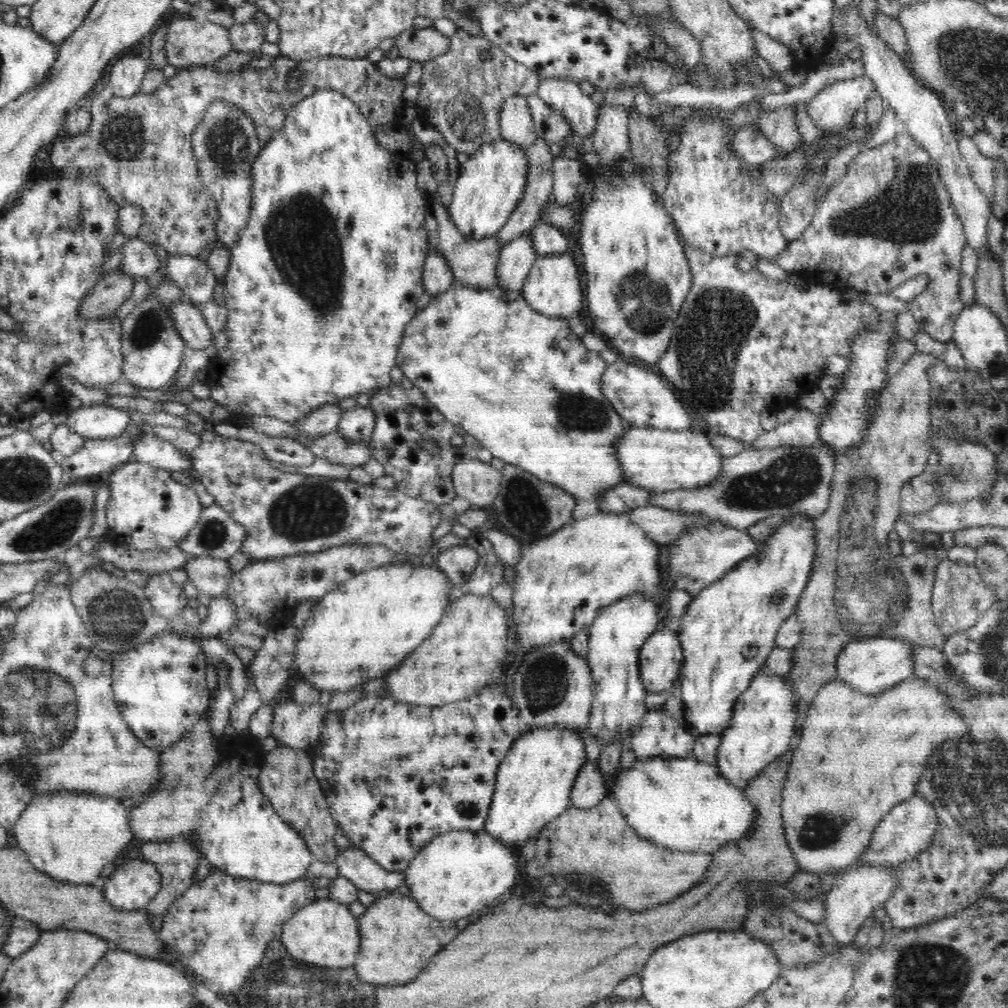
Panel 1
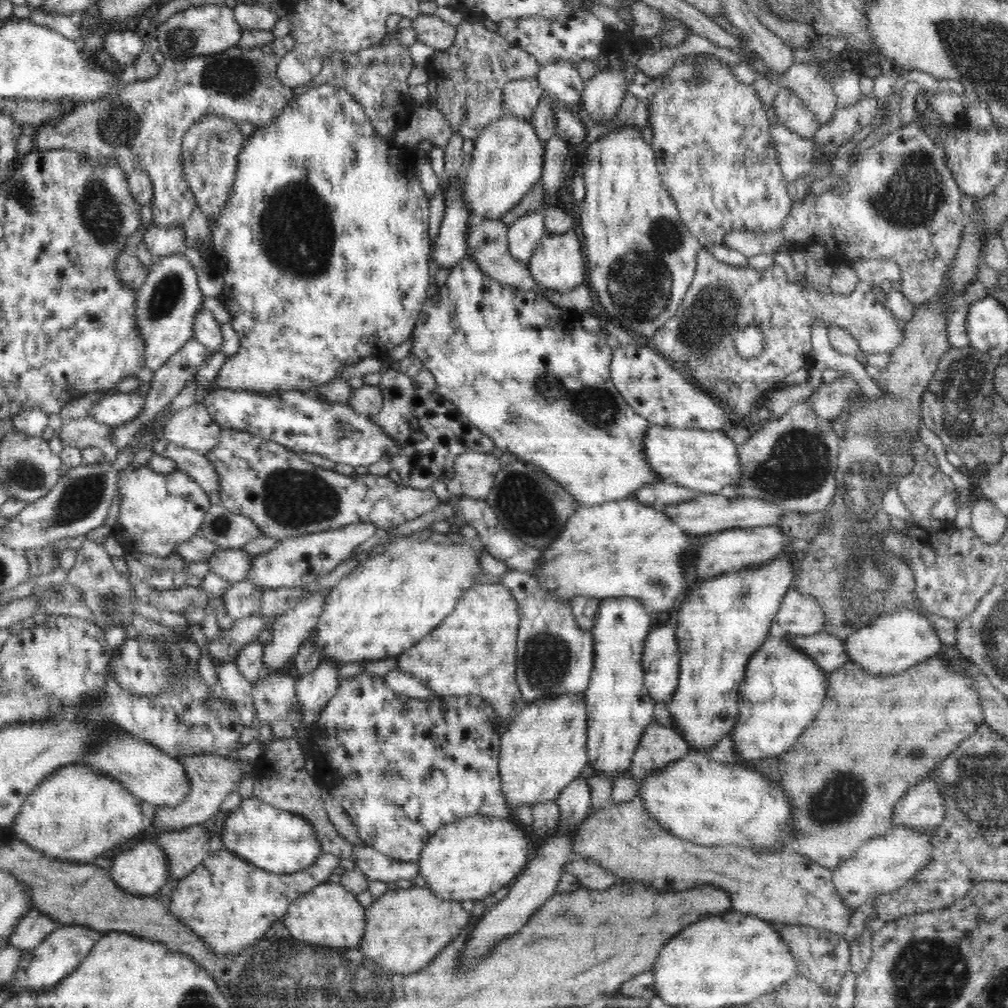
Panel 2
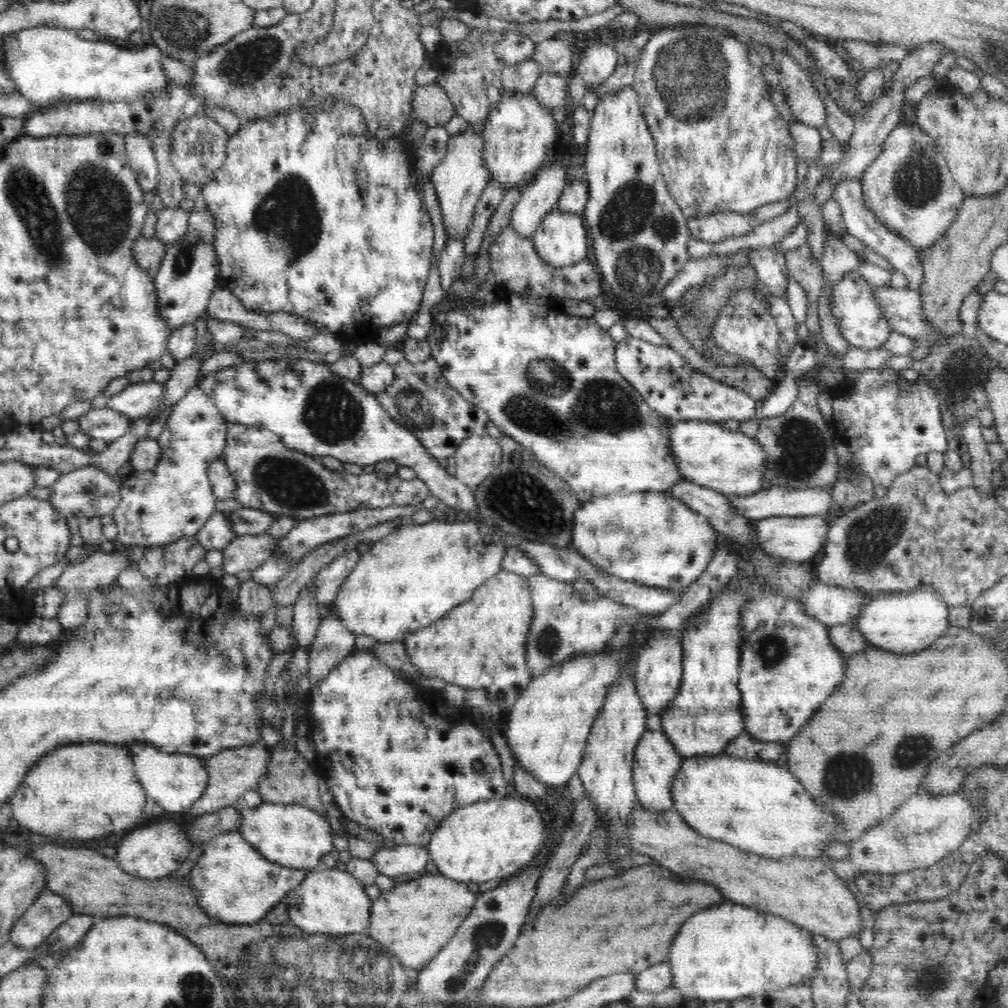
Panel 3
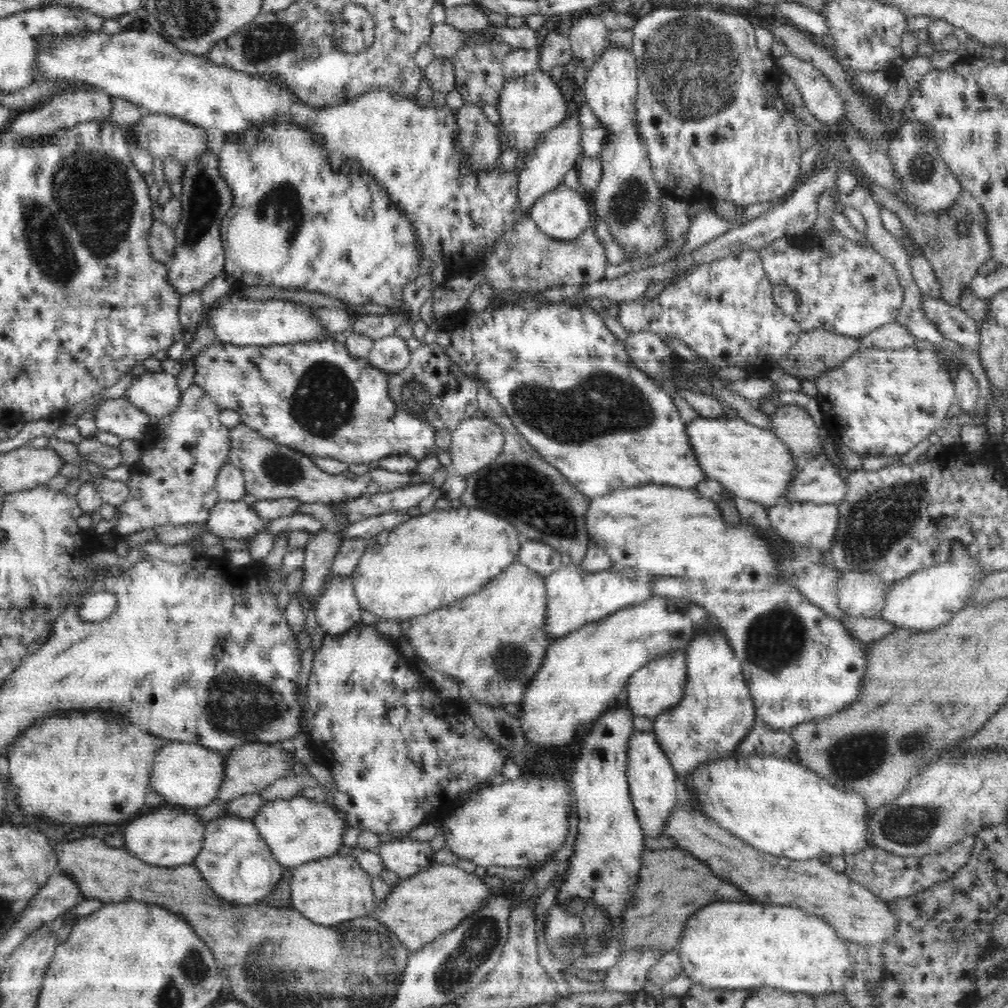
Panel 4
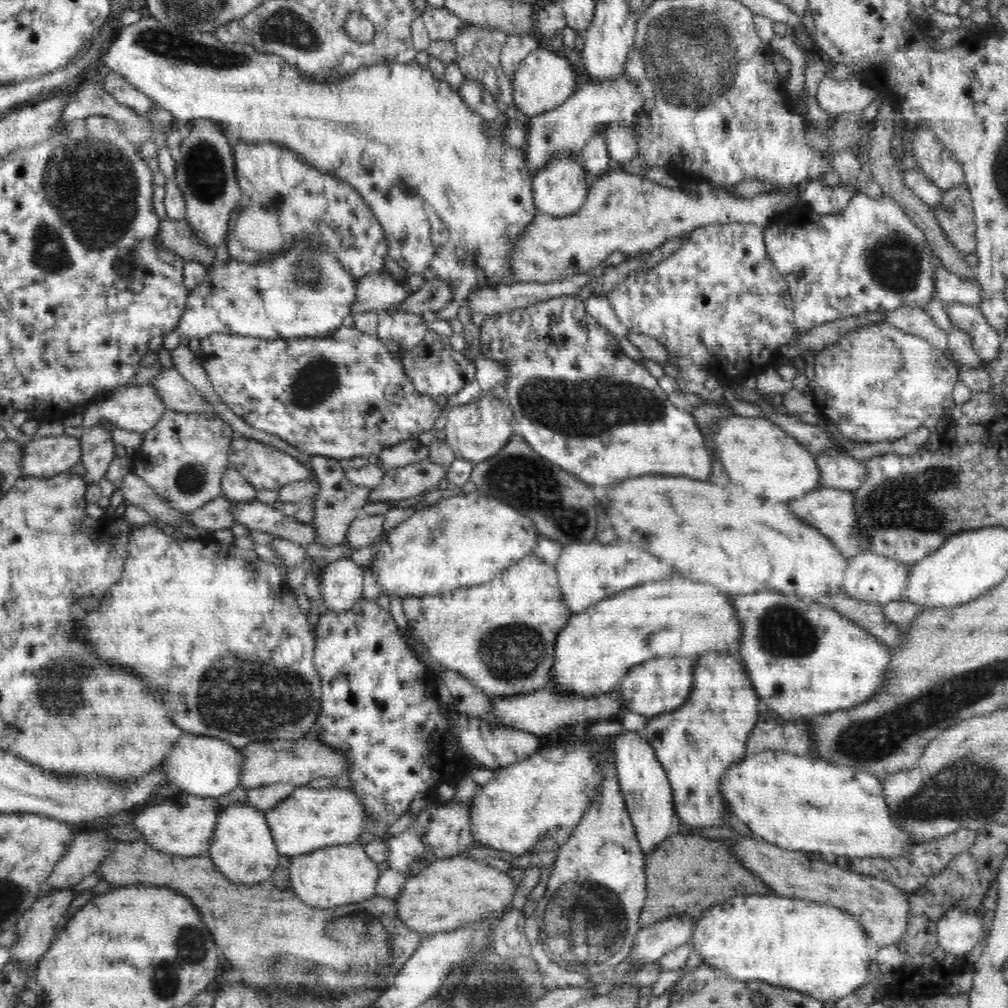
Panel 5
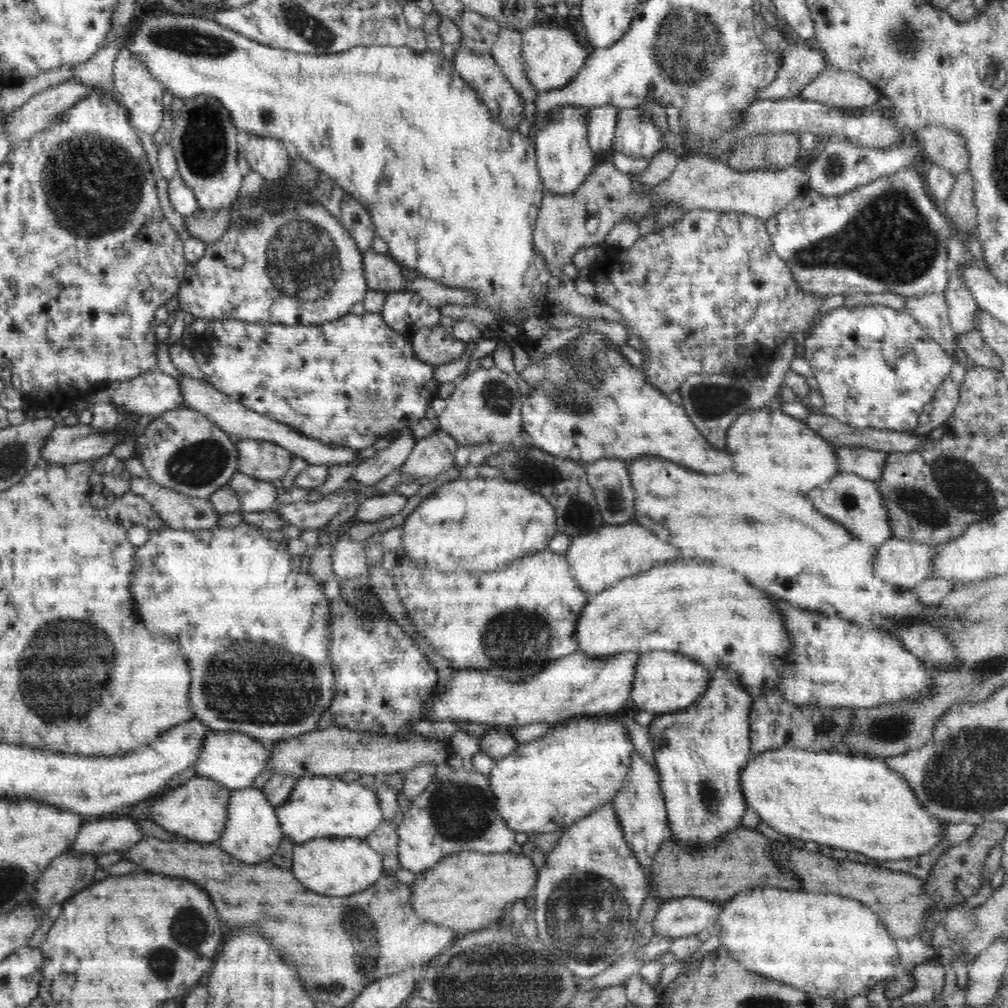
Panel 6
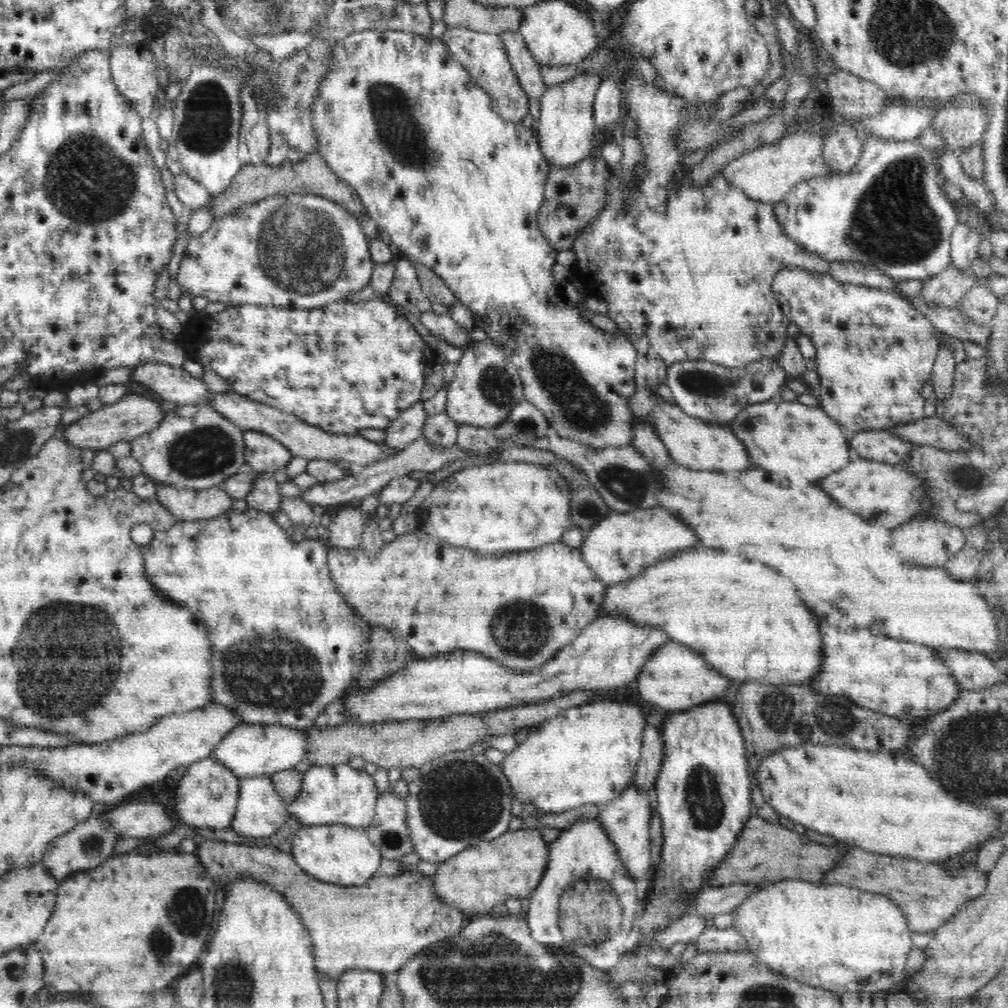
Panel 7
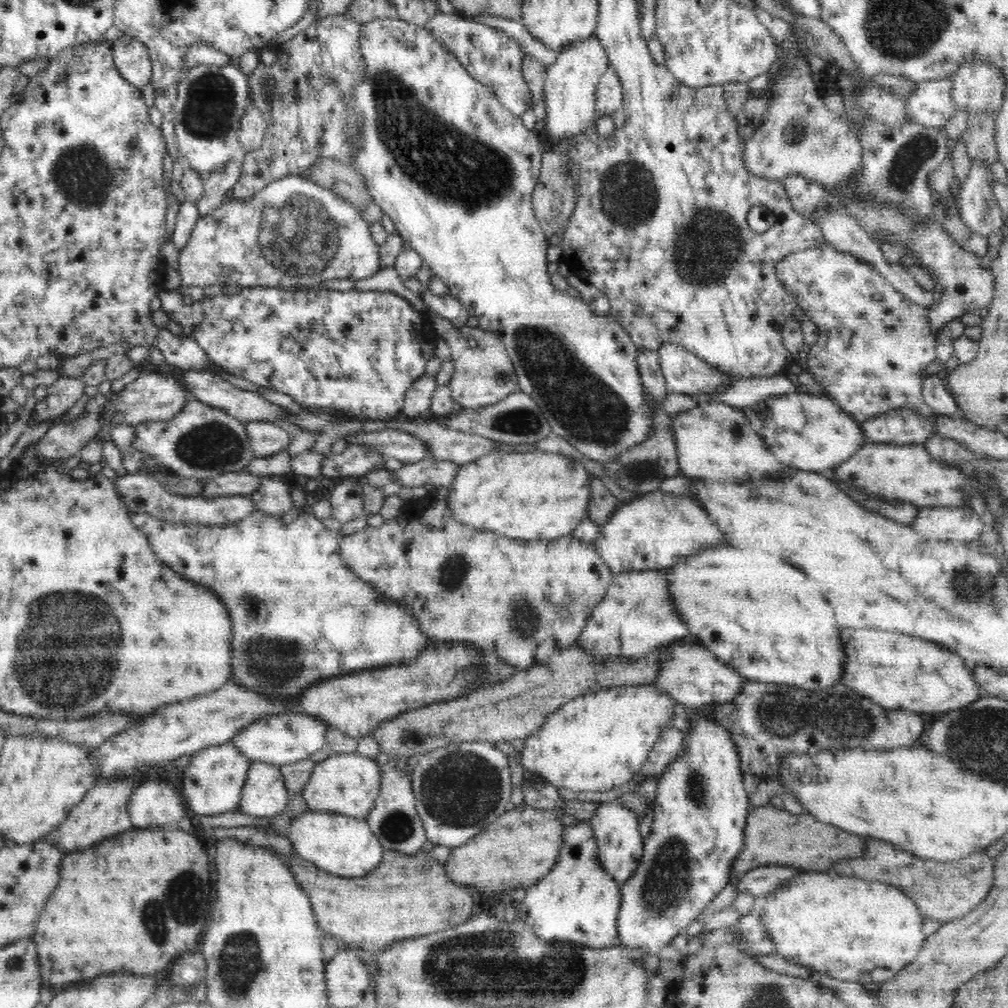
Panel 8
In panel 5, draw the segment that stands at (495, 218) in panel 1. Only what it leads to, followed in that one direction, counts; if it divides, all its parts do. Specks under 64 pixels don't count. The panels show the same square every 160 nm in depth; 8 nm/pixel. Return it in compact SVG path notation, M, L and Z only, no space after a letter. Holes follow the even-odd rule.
M542 46L536 47L527 57L524 57L511 83L514 105L528 117L528 122L533 116L562 106L575 91L577 76L570 63L563 53L550 51Z

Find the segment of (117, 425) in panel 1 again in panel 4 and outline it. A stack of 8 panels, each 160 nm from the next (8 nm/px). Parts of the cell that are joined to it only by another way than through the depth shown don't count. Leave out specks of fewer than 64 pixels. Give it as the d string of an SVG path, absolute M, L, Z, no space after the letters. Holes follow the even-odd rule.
M164 371L145 372L134 380L124 397L153 419L162 418L174 412L182 398L176 377Z

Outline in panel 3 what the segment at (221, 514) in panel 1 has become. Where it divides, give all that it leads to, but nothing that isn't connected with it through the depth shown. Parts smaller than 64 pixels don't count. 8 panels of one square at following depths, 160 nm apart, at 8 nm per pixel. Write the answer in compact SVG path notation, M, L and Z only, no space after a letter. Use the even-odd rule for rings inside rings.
M240 508L232 513L226 513L226 516L237 536L264 534L263 532L266 532L277 519L274 514L254 508Z

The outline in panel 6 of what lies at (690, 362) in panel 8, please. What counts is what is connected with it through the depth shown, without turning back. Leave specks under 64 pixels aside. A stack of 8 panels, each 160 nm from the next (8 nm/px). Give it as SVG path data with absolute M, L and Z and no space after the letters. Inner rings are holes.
M789 339L785 347L779 347L774 352L768 362L768 374L764 378L754 377L750 380L745 376L694 373L686 376L681 382L678 392L682 398L682 406L699 432L714 449L726 449L728 428L738 418L738 415L769 406L769 403L778 397L782 380L789 371L790 362L796 356L792 340Z

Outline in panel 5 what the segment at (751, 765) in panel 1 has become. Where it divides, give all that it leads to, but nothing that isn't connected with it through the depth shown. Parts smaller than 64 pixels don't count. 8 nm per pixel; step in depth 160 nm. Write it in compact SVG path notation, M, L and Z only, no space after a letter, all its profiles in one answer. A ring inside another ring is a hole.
M775 590L758 591L745 595L730 595L742 629L738 656L744 663L760 704L787 721L824 714L861 705L884 686L888 680L886 666L890 664L890 648L866 629L848 621L838 612L819 602L804 602Z

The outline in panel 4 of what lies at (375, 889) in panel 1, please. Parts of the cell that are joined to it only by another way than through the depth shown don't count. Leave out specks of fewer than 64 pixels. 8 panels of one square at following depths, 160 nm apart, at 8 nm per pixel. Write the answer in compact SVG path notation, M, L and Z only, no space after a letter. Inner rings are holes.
M391 840L380 846L378 854L384 861L385 868L395 872L401 880L437 864L434 859L436 852L430 841L426 840Z

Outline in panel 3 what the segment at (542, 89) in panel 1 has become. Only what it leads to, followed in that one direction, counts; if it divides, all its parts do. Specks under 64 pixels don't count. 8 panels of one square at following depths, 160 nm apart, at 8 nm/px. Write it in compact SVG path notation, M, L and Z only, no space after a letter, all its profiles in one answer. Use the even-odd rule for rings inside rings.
M548 38L536 44L534 49L534 61L538 62L542 70L551 74L559 74L567 83L575 74L575 68L572 63L574 56L574 44L567 38Z

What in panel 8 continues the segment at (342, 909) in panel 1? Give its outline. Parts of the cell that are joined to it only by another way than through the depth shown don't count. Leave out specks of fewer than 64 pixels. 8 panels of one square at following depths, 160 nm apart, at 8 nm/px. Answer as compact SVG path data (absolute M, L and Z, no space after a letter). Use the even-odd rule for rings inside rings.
M308 809L292 821L287 838L296 854L319 869L339 877L365 877L382 862L380 839L370 829L367 821L344 814Z

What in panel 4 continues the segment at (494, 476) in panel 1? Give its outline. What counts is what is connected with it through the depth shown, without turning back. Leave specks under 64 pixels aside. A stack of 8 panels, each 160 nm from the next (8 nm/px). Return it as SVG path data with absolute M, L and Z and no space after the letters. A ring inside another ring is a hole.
M468 417L451 430L450 470L467 478L492 464L502 452L502 427L488 417Z

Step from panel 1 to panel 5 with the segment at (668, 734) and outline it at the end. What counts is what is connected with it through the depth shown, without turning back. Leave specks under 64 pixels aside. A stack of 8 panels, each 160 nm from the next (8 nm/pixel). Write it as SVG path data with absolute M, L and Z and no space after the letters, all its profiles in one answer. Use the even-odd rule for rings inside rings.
M626 730L624 734L617 735L611 740L615 752L615 762L613 771L617 773L620 790L626 805L631 821L634 823L637 841L642 852L650 854L660 842L666 840L671 834L675 833L677 819L674 810L673 790L668 780L666 771L657 760L657 755L653 746L646 741L643 733L638 731Z

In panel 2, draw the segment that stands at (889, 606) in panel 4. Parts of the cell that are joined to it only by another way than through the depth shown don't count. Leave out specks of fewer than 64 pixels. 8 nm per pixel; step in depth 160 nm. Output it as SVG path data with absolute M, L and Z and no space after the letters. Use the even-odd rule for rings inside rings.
M896 610L892 614L881 614L870 626L848 631L845 643L850 662L860 665L866 673L874 677L901 673L936 653L940 653L944 645L938 633L934 632L931 620L921 616L915 610Z

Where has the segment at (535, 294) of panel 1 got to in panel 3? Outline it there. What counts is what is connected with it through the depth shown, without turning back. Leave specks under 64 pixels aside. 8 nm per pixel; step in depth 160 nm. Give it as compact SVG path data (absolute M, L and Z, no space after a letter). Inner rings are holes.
M554 208L534 230L532 244L546 263L565 267L586 258L588 234L583 217Z

